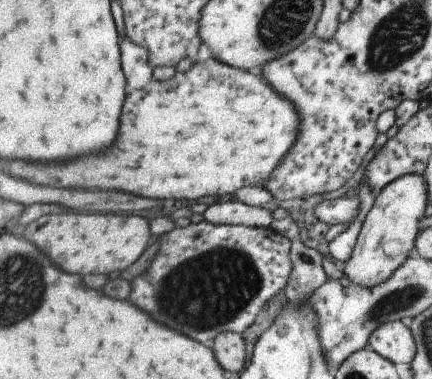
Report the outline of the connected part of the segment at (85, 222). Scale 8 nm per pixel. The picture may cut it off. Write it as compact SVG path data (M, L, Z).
M51 214L27 228L27 238L37 242L57 266L73 274L111 274L135 264L154 240L151 222L129 214Z

